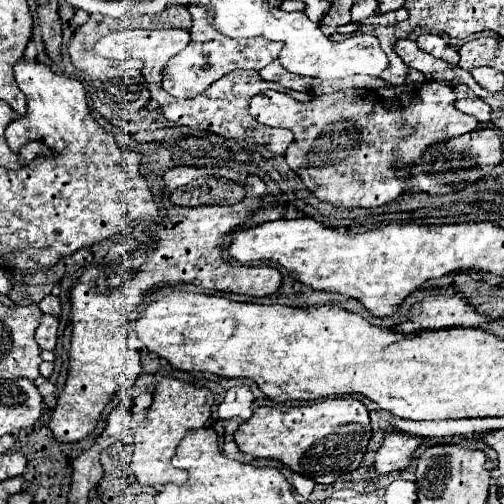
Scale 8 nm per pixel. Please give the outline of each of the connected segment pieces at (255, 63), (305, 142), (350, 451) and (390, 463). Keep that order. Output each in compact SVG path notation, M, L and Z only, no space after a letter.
M189 7L189 11L193 13L191 41L181 53L173 55L167 61L165 69L163 69L161 85L173 97L183 97L183 99L197 97L201 91L209 89L209 85L213 85L213 81L217 81L223 75L227 75L231 71L237 71L237 69L261 71L265 65L269 65L271 61L277 59L277 55L279 55L279 51L283 47L281 43L273 43L273 41L263 39L263 37L233 41L233 39L225 37L223 33L217 33L217 29L213 29L212 19L215 15L213 10Z
M423 83L415 105L399 105L393 111L387 111L383 107L383 99L369 89L343 89L333 95L315 97L309 103L297 103L287 94L267 90L251 99L249 111L259 123L265 123L269 127L285 127L293 131L295 139L285 151L287 165L291 171L295 171L301 177L301 181L311 193L319 193L317 197L319 201L343 209L353 209L353 207L371 209L393 201L397 195L403 193L405 185L409 185L407 181L409 177L405 177L407 171L391 169L393 157L399 159L401 169L405 169L411 167L431 143L445 141L449 137L459 137L477 129L479 125L477 119L461 113L455 107L455 101L457 97L453 93L453 87L445 83Z
M323 399L305 407L259 407L249 421L235 431L239 451L255 459L279 459L283 465L315 483L333 483L343 473L357 469L371 437L369 413L357 399Z
M391 431L385 435L383 445L375 455L375 473L387 475L393 471L405 471L413 459L415 449L423 443L421 437Z

